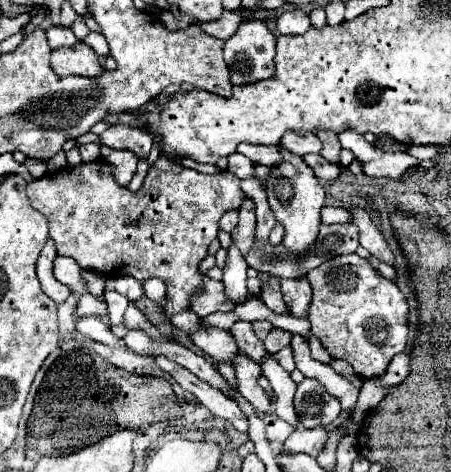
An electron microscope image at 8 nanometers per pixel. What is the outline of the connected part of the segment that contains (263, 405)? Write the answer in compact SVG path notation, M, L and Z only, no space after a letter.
M237 352L233 356L233 368L237 376L237 392L241 392L241 396L247 402L251 402L251 406L257 412L271 412L269 398L265 396L265 390L257 382L261 376L261 370L257 368L257 364L247 354Z

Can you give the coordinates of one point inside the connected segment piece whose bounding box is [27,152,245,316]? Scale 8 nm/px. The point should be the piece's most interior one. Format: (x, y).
(162, 231)

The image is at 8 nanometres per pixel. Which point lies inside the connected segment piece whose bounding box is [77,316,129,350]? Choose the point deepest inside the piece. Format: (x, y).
(93, 326)

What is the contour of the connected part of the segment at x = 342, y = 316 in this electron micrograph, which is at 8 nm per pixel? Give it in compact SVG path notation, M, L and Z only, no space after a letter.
M357 254L335 256L309 270L305 278L313 288L311 332L321 340L323 348L331 358L347 360L361 378L381 376L393 354L403 352L407 346L409 304L403 292Z

